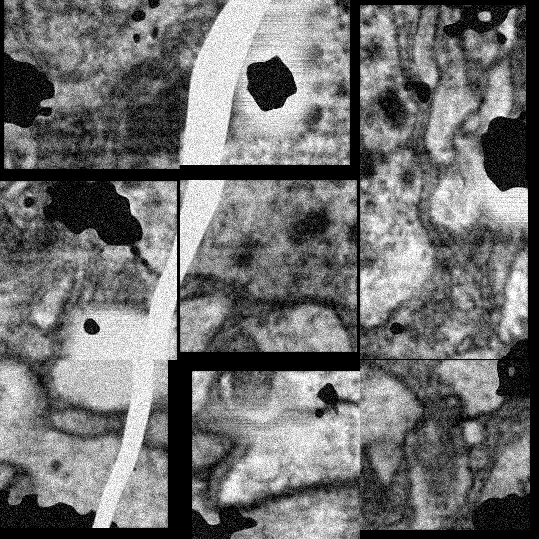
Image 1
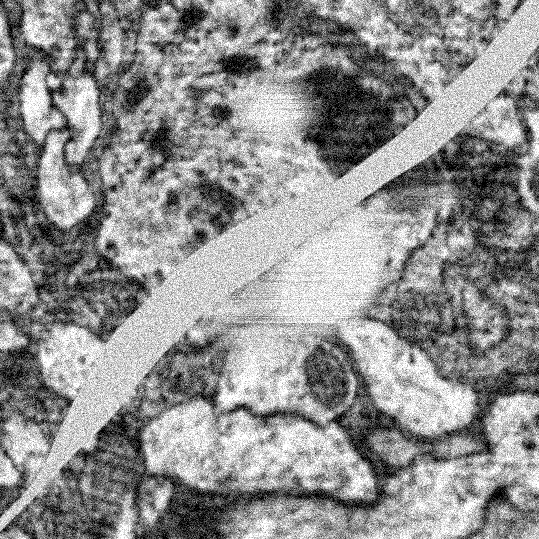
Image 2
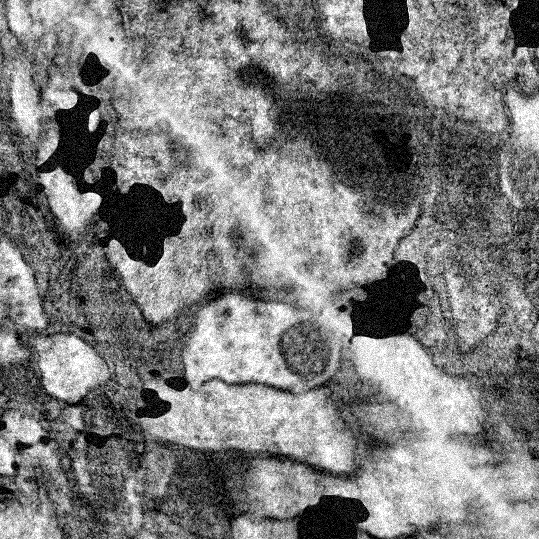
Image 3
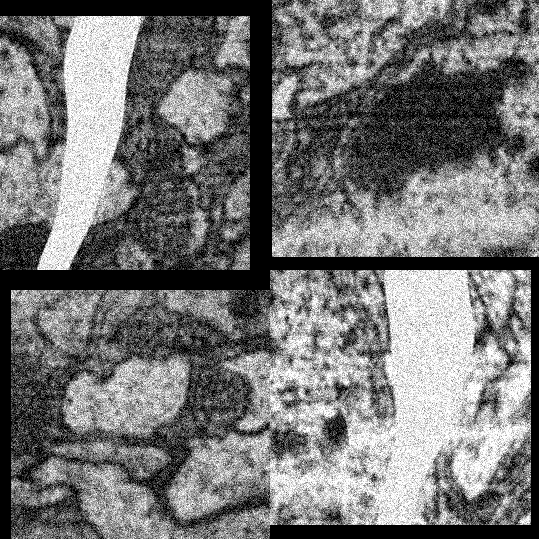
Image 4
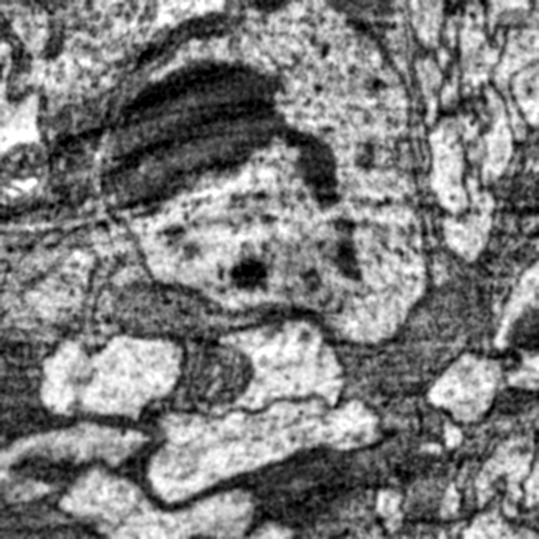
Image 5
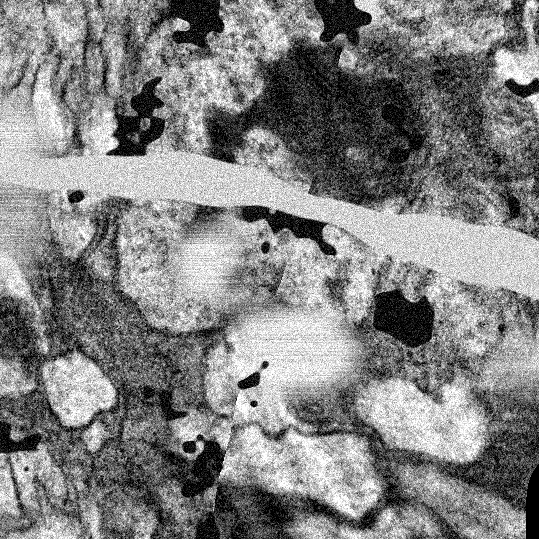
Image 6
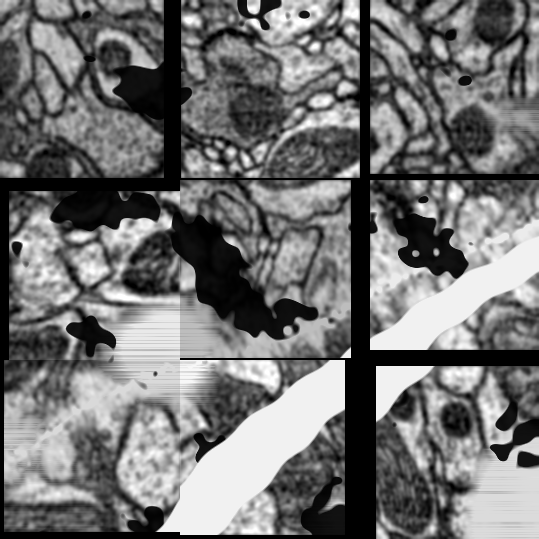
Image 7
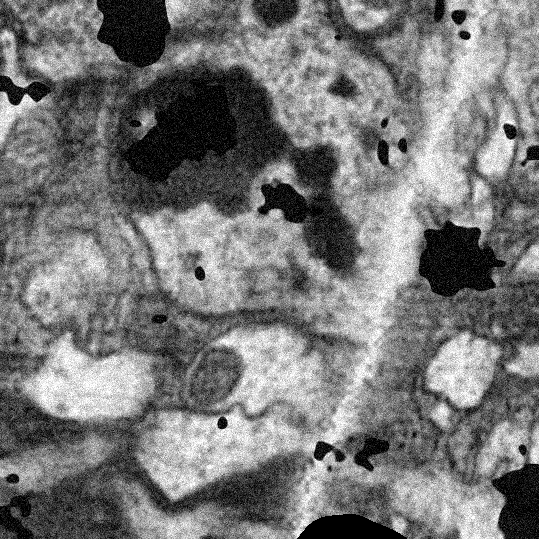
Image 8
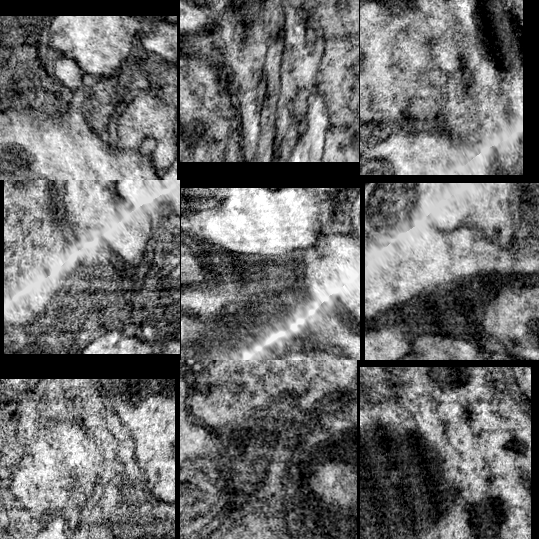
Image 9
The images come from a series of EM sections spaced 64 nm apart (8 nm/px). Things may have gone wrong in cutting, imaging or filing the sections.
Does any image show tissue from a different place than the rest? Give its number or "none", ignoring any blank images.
7

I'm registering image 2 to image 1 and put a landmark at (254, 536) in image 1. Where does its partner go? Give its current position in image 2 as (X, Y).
(336, 533)

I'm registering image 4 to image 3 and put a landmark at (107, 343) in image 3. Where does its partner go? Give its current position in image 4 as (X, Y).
(159, 74)

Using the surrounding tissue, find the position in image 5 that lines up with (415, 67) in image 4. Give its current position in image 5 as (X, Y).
(178, 69)

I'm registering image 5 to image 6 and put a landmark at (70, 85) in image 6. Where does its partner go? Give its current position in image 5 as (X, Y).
(474, 128)

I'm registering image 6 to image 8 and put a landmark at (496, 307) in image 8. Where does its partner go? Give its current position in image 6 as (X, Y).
(44, 327)

